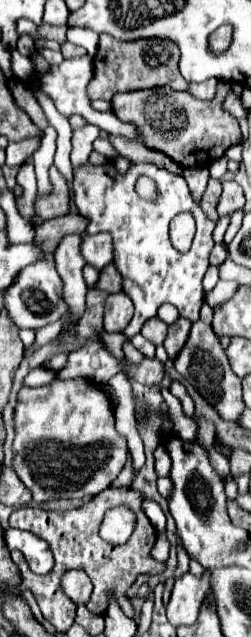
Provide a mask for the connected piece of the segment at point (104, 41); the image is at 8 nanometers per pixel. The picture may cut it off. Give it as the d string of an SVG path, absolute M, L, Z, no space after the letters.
M101 35L99 49L95 53L95 77L89 85L91 99L111 101L115 93L153 89L169 85L175 91L189 91L197 99L211 100L216 95L217 79L207 79L203 83L189 83L183 79L177 67L179 47L169 39L139 39L139 41L119 41L111 35Z

